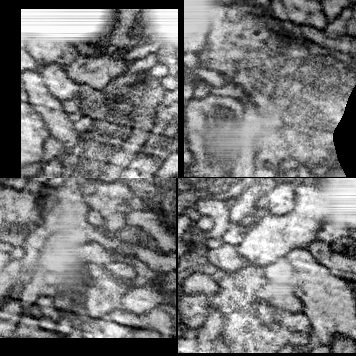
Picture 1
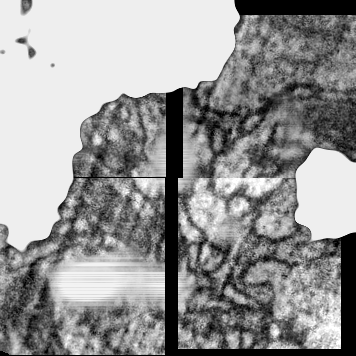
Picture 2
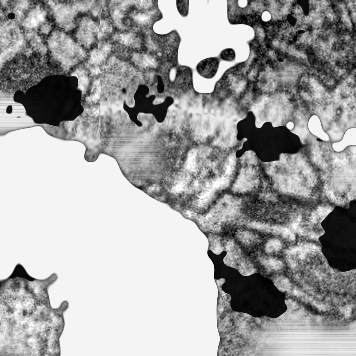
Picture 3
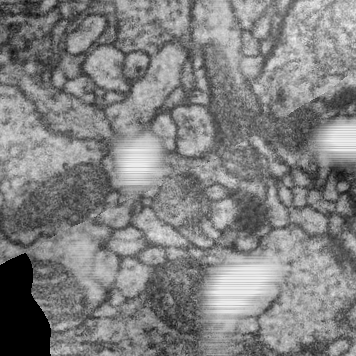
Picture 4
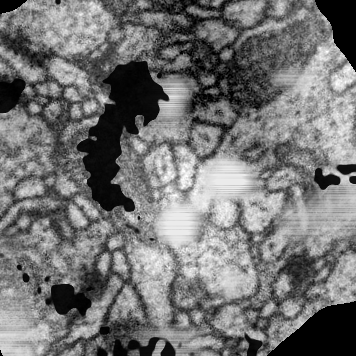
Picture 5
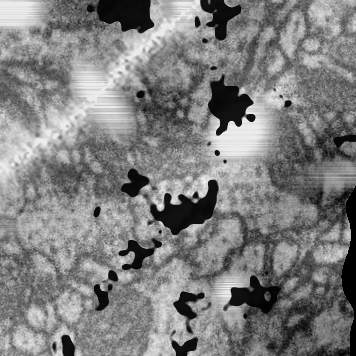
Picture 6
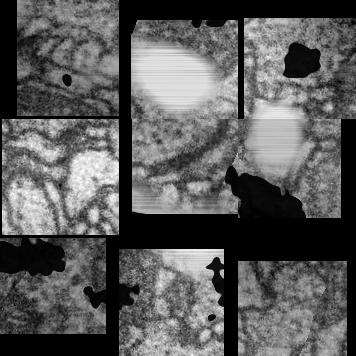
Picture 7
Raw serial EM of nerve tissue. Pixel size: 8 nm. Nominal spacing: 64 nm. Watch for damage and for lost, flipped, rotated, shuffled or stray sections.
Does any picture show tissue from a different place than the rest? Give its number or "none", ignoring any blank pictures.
none

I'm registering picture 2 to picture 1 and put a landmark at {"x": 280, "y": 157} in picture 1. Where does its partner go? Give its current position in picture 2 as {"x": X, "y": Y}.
{"x": 355, "y": 65}

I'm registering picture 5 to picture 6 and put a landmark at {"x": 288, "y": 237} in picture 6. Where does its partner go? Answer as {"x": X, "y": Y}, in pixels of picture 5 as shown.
{"x": 258, "y": 258}

